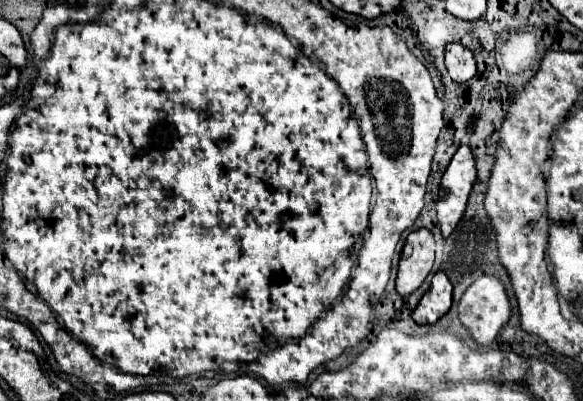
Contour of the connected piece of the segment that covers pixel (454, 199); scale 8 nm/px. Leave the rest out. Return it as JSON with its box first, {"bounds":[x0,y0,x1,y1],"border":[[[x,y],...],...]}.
{"bounds":[438,146,476,236],"border":[[[460,146],[454,158],[450,160],[442,184],[440,184],[440,200],[438,200],[438,226],[442,236],[450,236],[450,232],[460,222],[470,190],[476,182],[476,166],[474,154],[470,146]]]}

